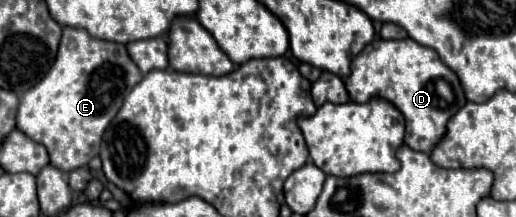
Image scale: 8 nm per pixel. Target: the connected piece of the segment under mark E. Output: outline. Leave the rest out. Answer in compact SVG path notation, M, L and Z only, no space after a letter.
M65 27L53 67L35 87L25 91L19 99L17 129L25 133L29 139L33 139L35 143L41 143L49 153L49 163L59 171L69 173L73 169L79 169L99 155L99 143L107 125L123 105L127 91L131 91L131 87L135 87L135 83L139 83L141 77L143 75L127 55L125 45L121 45L119 49L119 43L93 39L85 29Z

